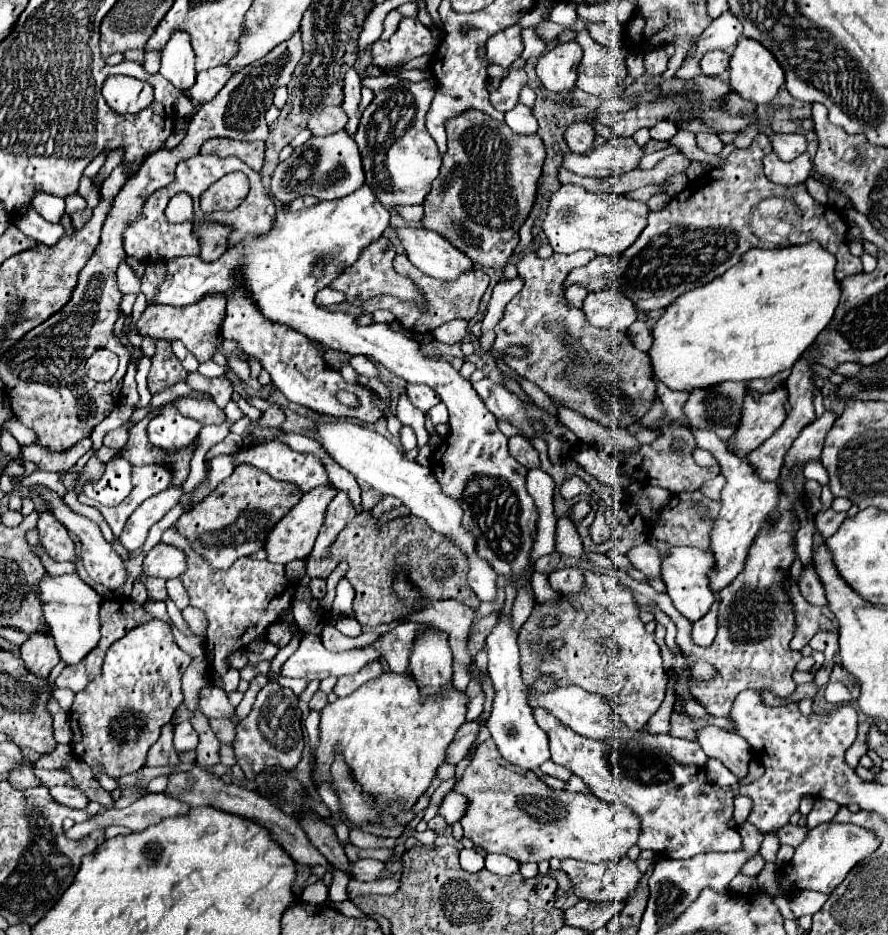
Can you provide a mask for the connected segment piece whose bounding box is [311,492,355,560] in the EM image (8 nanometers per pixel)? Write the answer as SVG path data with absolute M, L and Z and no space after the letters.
M337 492L337 496L327 506L325 524L321 526L315 548L311 552L315 560L323 560L323 556L329 556L329 544L333 544L333 540L337 538L337 532L341 532L341 528L345 528L345 524L353 520L353 516L355 516L355 510L351 506L351 500L347 498L345 492Z

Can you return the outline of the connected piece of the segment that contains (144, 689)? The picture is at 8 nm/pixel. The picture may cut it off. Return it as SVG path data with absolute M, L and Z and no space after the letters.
M153 618L151 622L133 628L133 632L129 632L125 638L117 640L105 654L99 680L95 678L93 682L87 684L83 692L75 694L75 702L71 706L73 740L69 744L73 754L79 760L87 762L89 768L95 768L97 764L103 766L109 778L117 778L141 770L147 762L149 748L161 736L161 728L171 722L175 708L183 702L181 676L189 664L191 664L191 656L187 656L175 644L171 628L163 620Z

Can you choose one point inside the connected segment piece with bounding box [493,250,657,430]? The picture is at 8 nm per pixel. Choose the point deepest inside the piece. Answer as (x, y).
(599, 373)

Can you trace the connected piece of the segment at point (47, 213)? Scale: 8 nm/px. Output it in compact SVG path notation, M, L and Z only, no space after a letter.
M37 192L37 196L33 198L31 204L47 222L51 224L59 224L63 214L65 214L65 200L57 198L57 196L49 196L43 192Z

